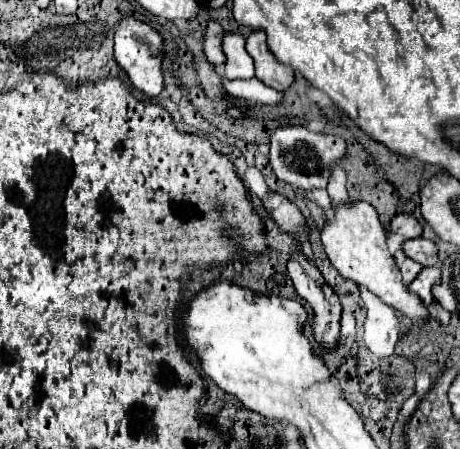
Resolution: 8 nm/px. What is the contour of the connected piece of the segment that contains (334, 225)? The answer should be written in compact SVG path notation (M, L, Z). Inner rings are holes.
M364 200L336 204L332 208L332 218L326 218L324 226L320 228L320 240L330 262L344 278L350 278L356 284L366 284L376 296L380 296L388 306L404 312L414 324L420 324L428 318L428 310L420 298L402 284L400 270L386 246L386 230L382 228L372 204Z

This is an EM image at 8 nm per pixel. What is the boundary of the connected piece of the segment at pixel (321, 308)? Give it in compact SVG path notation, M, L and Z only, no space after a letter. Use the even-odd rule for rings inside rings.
M294 248L294 254L290 256L288 264L288 276L294 282L296 292L314 308L314 338L320 346L330 346L334 348L338 344L338 332L340 332L340 298L338 294L332 290L332 286L324 280L324 276L320 274L320 270L308 260L308 256L302 256L302 252L298 252L298 248Z

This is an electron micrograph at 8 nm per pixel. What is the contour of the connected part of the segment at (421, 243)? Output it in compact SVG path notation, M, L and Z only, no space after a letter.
M422 236L418 238L412 238L412 240L406 240L402 244L402 252L410 258L410 260L416 260L418 264L422 266L434 266L438 262L438 250L436 250L436 244L432 240L426 240Z

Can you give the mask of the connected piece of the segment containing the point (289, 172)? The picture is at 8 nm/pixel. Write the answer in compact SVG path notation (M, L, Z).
M282 126L278 128L270 138L270 166L278 180L288 182L294 188L326 188L330 166L334 162L340 162L340 158L346 156L346 144L338 136L324 136L314 134L306 126Z

